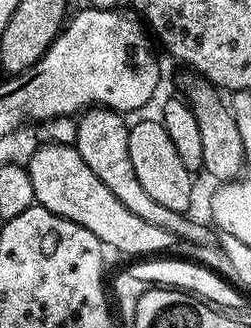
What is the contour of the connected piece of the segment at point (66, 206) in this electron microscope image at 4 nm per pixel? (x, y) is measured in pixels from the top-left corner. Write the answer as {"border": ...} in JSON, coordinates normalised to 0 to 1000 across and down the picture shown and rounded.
{"border":[[[171,433],[127,466],[127,479],[100,506],[127,540],[139,622],[259,668],[303,674],[351,710],[367,710],[426,756],[474,765],[486,777],[542,777],[526,784],[629,784],[677,750],[701,741],[669,698],[637,698],[637,686],[602,686],[542,662],[514,637],[494,637],[462,601],[446,601],[430,564],[335,503],[335,479],[299,448],[271,439]]]}

